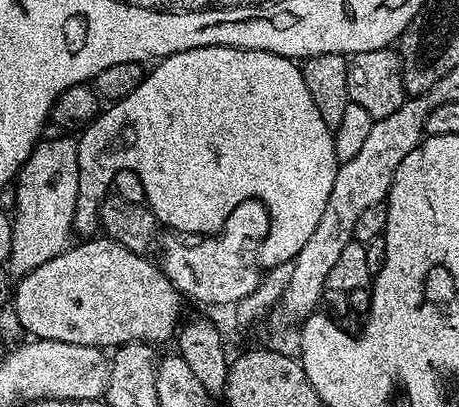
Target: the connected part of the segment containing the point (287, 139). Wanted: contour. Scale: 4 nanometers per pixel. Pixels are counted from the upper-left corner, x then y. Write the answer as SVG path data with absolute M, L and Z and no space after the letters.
M208 45L198 49L188 49L182 53L172 53L169 57L162 57L146 72L144 79L122 101L114 101L104 111L98 113L94 121L80 130L81 137L76 138L78 149L79 193L81 194L81 209L89 213L89 221L76 220L74 232L83 239L89 239L98 234L100 230L101 202L100 196L93 197L93 149L105 149L105 158L101 165L108 171L130 169L143 179L143 191L148 208L156 215L158 222L165 225L169 231L176 231L181 235L197 233L196 235L213 235L225 228L225 221L244 201L262 201L269 211L269 230L256 250L258 262L265 265L288 266L303 251L303 243L311 239L315 227L319 227L319 218L323 215L323 207L327 207L327 199L331 195L331 183L335 183L337 166L339 164L333 146L333 130L323 123L319 115L319 107L315 107L315 99L311 99L311 91L303 83L301 65L294 58L263 53L260 51L234 51L226 45Z

